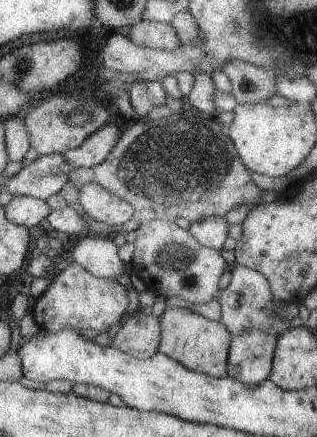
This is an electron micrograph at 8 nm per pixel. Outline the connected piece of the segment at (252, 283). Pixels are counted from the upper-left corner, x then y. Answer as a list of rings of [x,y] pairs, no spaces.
[[[235,263],[230,273],[231,279],[228,285],[223,290],[218,291],[216,299],[221,308],[219,321],[231,335],[237,335],[250,329],[260,329],[278,337],[280,333],[289,328],[286,321],[280,321],[275,316],[273,304],[278,301],[274,300],[267,280],[262,274],[240,263]]]

